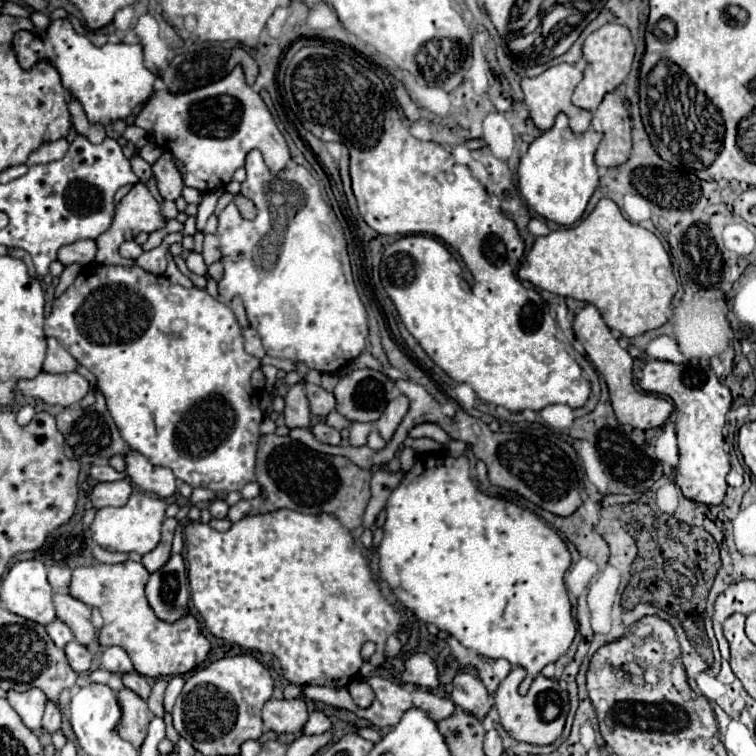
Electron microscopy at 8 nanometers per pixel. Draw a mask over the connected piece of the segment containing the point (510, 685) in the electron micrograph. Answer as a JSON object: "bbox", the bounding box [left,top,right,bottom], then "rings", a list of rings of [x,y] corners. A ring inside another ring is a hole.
{"bbox":[494,666,568,744],"rings":[[[514,666],[512,672],[500,682],[496,694],[494,694],[494,704],[500,714],[500,724],[502,728],[518,742],[528,742],[528,744],[552,744],[564,730],[564,722],[568,716],[568,698],[566,692],[560,690],[556,680],[550,680],[546,676],[538,676],[528,694],[520,696],[518,694],[518,684],[524,680],[524,670],[520,666]]]}

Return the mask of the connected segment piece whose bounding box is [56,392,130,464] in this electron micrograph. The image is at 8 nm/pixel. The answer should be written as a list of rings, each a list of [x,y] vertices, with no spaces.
[[[100,392],[96,394],[94,406],[90,406],[90,408],[80,408],[80,406],[64,408],[56,416],[56,424],[58,424],[58,430],[64,436],[64,442],[66,442],[64,452],[70,460],[78,460],[80,464],[92,464],[92,462],[106,462],[112,456],[130,454],[130,448],[122,440],[110,412],[106,410],[106,402],[104,402],[104,396]]]

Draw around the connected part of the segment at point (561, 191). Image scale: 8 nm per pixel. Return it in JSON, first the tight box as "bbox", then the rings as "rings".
{"bbox":[518,114,602,226],"rings":[[[558,114],[554,126],[530,144],[518,166],[518,186],[528,206],[546,220],[552,220],[560,226],[570,226],[580,220],[590,196],[598,188],[594,152],[600,140],[602,136],[598,136],[594,130],[574,134],[568,126],[566,114]]]}

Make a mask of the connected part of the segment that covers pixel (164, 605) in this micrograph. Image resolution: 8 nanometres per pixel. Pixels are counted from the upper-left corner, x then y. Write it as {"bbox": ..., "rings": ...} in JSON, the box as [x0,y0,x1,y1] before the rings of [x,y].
{"bbox":[146,554,188,622],"rings":[[[174,554],[158,572],[150,574],[146,598],[156,616],[164,622],[180,620],[188,610],[186,564],[180,554]]]}

